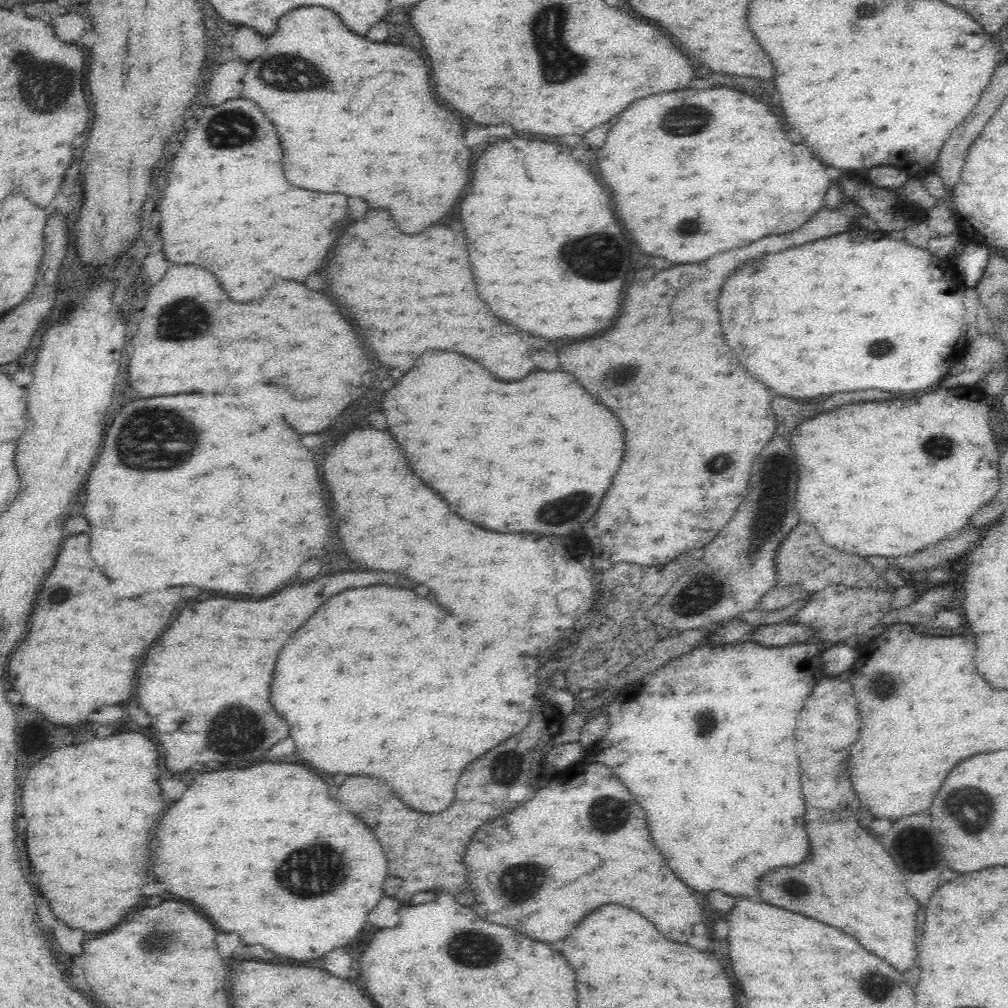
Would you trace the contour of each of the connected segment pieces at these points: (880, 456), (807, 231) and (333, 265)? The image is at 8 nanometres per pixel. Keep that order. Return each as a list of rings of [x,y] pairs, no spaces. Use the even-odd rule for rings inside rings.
[[[940,386],[921,392],[920,396],[908,398],[908,400],[898,398],[898,400],[890,400],[890,402],[846,404],[846,406],[840,406],[832,412],[814,416],[812,420],[806,420],[804,424],[800,424],[796,428],[796,432],[792,434],[791,448],[798,456],[798,468],[800,468],[798,470],[800,476],[798,476],[796,512],[800,515],[801,520],[809,525],[812,524],[820,534],[821,540],[840,552],[861,557],[883,556],[890,561],[902,554],[909,556],[912,552],[918,552],[918,550],[926,548],[928,544],[935,545],[940,540],[944,540],[948,534],[962,530],[968,524],[970,516],[995,498],[1002,486],[1000,478],[998,478],[999,458],[1002,452],[998,450],[997,444],[994,442],[994,431],[988,422],[988,411],[982,408],[978,409],[980,400],[978,400],[978,396],[974,398],[974,394],[970,394],[970,390],[976,390],[976,386],[971,386],[971,388]]]
[[[847,200],[840,210],[822,208],[820,212],[816,212],[816,216],[812,216],[812,220],[808,220],[808,224],[804,224],[804,228],[796,232],[766,236],[764,240],[756,240],[744,248],[716,254],[700,264],[680,264],[662,272],[644,268],[634,274],[634,280],[626,288],[622,312],[604,336],[576,342],[558,350],[560,368],[574,374],[574,378],[596,400],[604,402],[612,412],[616,412],[626,428],[626,448],[620,470],[614,476],[612,488],[606,492],[596,516],[588,524],[584,524],[584,534],[588,536],[594,556],[600,556],[602,560],[610,560],[614,564],[668,564],[686,550],[704,548],[706,544],[710,544],[714,536],[730,522],[732,514],[748,494],[750,470],[754,464],[752,460],[756,460],[762,448],[772,440],[776,420],[770,406],[770,390],[764,384],[762,388],[758,388],[758,382],[746,374],[744,366],[738,360],[734,360],[732,350],[724,342],[720,330],[720,314],[716,308],[722,284],[732,272],[756,258],[762,258],[764,254],[776,254],[848,230],[854,224],[854,216],[862,213],[862,210],[854,202],[850,204]],[[666,450],[670,452],[670,456],[666,462],[660,462],[660,458],[656,456],[666,456]]]
[[[368,210],[366,216],[348,226],[336,242],[332,258],[328,260],[328,274],[330,280],[334,280],[332,292],[348,314],[352,314],[352,320],[360,328],[362,342],[366,342],[386,366],[408,372],[422,352],[450,350],[470,356],[498,380],[520,380],[534,368],[528,346],[530,336],[498,320],[478,298],[462,232],[452,232],[446,226],[430,226],[416,236],[406,236],[390,218],[388,210]]]

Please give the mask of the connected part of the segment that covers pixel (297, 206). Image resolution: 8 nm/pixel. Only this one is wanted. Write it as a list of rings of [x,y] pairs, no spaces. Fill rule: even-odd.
[[[236,98],[206,108],[196,128],[186,134],[186,140],[174,158],[164,198],[158,204],[166,260],[172,264],[196,264],[208,268],[218,280],[224,280],[224,290],[236,302],[254,300],[276,284],[278,278],[302,282],[308,274],[316,272],[340,234],[340,220],[346,218],[348,198],[342,194],[294,188],[284,178],[282,158],[278,132],[256,102]]]

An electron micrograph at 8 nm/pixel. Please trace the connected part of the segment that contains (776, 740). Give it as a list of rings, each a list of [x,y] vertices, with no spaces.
[[[754,641],[719,647],[700,644],[690,652],[670,659],[658,670],[630,683],[630,686],[626,685],[626,690],[605,706],[603,714],[610,719],[610,728],[602,740],[593,744],[594,748],[588,754],[592,754],[594,761],[612,768],[611,771],[626,784],[634,800],[642,808],[646,808],[644,812],[656,848],[662,852],[664,860],[674,870],[674,874],[696,892],[704,894],[710,890],[720,890],[730,896],[752,896],[758,894],[758,880],[764,874],[768,874],[774,868],[796,866],[810,856],[808,836],[802,834],[804,840],[800,842],[800,826],[804,824],[804,796],[800,792],[800,764],[796,756],[794,730],[798,712],[802,710],[806,696],[810,696],[812,688],[825,677],[821,654],[822,646],[816,641],[781,647],[764,647]]]

